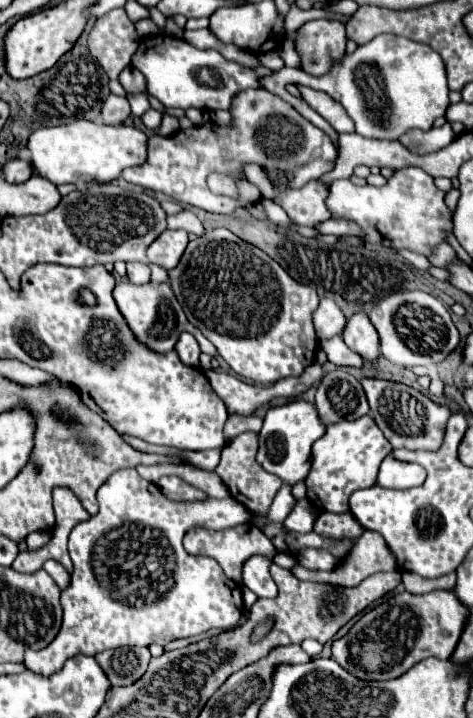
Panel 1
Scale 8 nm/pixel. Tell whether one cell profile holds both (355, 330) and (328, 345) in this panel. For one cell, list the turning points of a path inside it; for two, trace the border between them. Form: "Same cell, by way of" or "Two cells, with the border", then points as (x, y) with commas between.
Two cells, with the border (342, 336), (345, 344), (348, 344), (348, 347), (353, 352), (361, 356), (364, 363)

